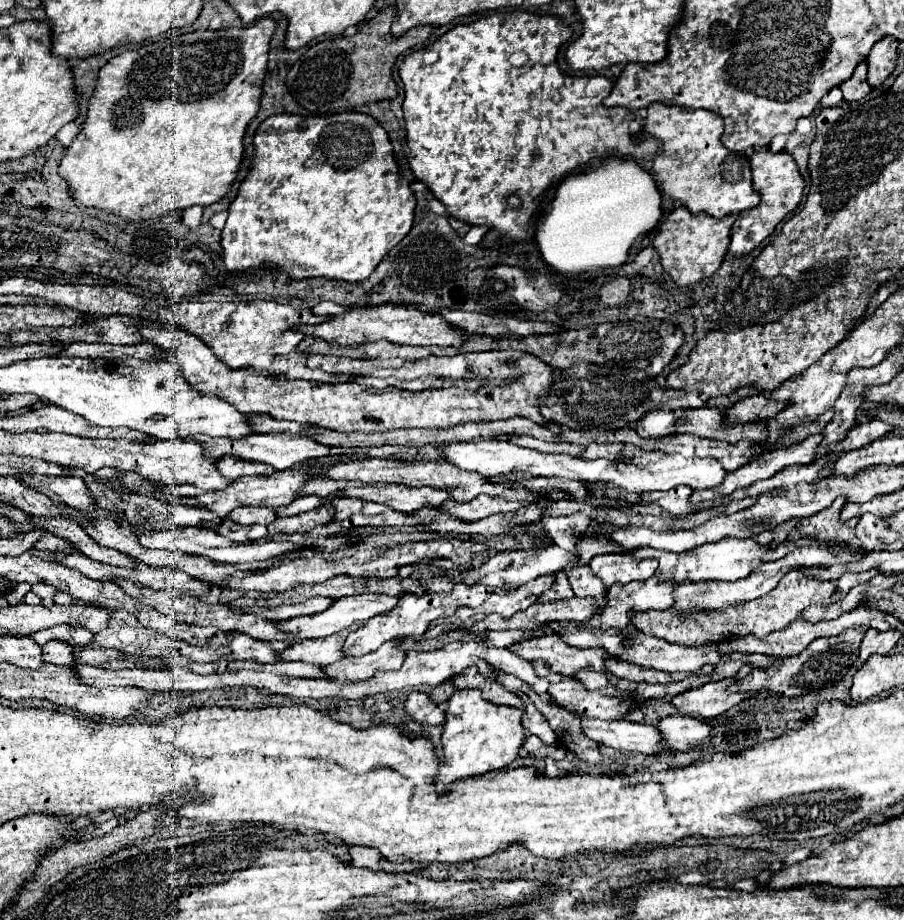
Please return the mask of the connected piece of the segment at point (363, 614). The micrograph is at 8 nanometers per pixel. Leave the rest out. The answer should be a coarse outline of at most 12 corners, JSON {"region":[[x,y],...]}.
{"region":[[399,595],[341,597],[327,611],[283,621],[307,639],[391,611]]}

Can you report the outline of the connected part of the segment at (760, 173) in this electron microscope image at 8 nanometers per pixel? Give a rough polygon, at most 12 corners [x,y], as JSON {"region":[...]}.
{"region":[[785,151],[751,157],[761,203],[741,211],[729,257],[749,255],[795,211],[803,177]]}

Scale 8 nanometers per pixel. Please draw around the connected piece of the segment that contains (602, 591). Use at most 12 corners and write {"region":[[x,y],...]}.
{"region":[[587,565],[567,567],[577,597],[605,599],[607,589]]}

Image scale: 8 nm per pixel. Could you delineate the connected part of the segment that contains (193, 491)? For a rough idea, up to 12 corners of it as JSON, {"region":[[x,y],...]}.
{"region":[[307,465],[241,477],[221,491],[165,487],[197,497],[219,517],[241,505],[289,505],[311,477]]}

